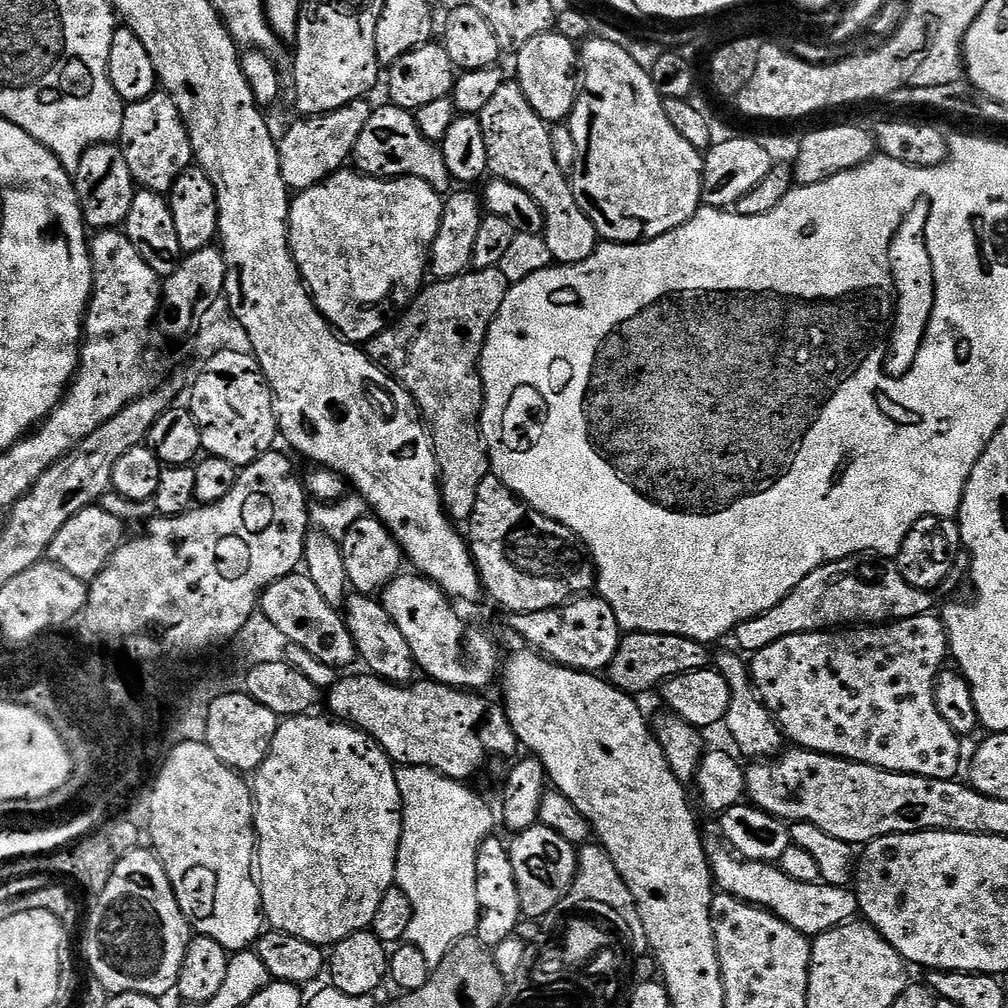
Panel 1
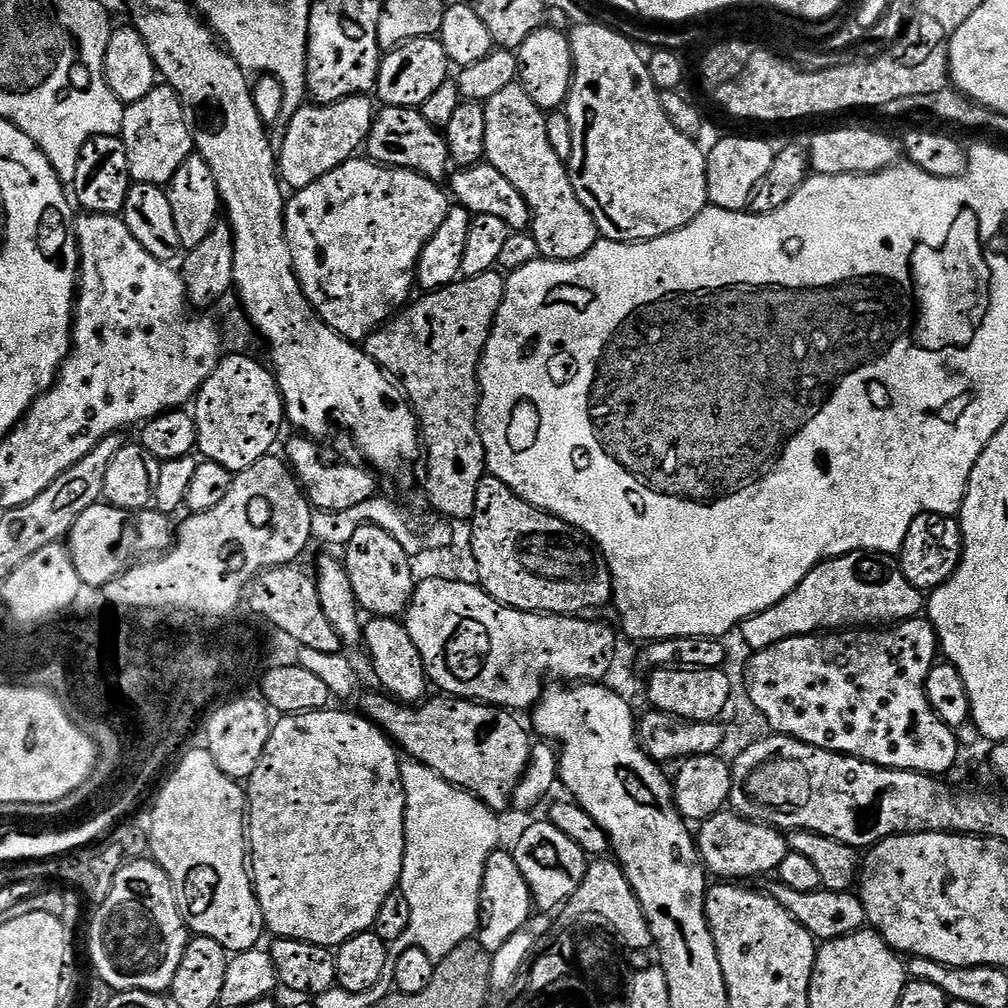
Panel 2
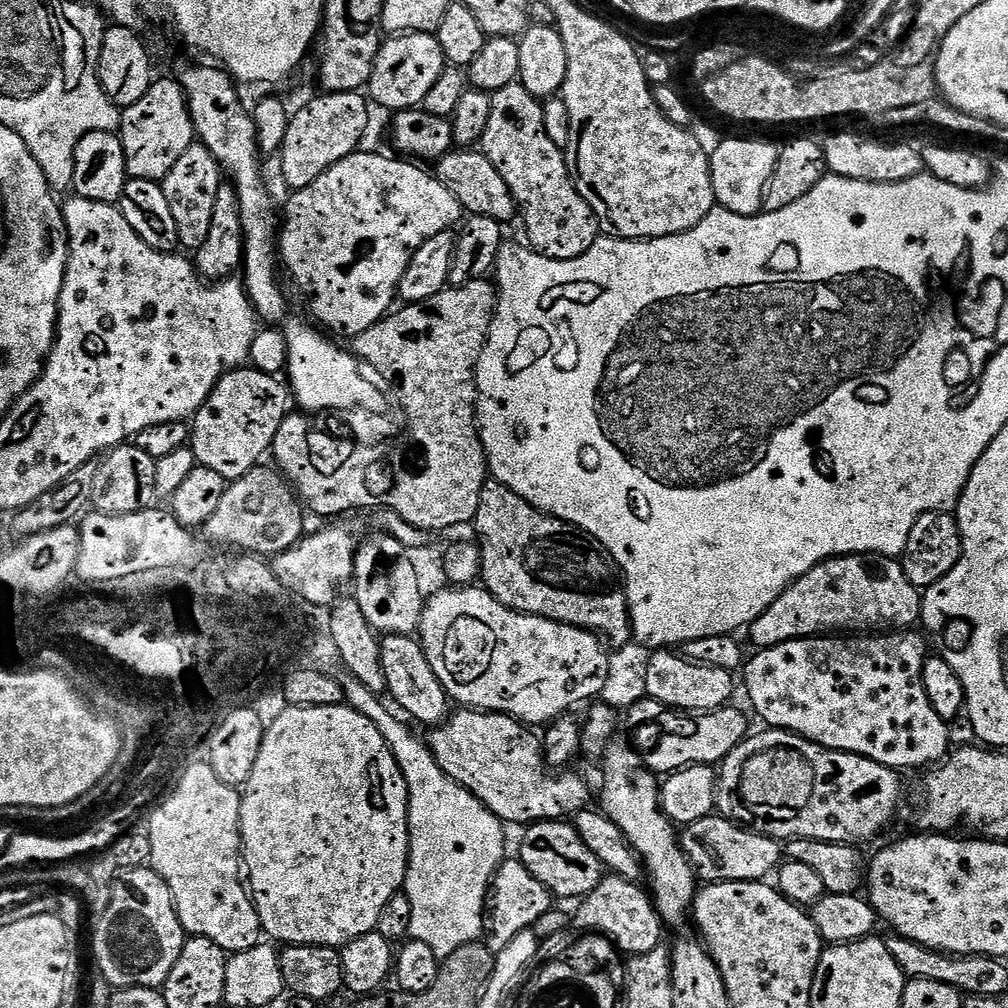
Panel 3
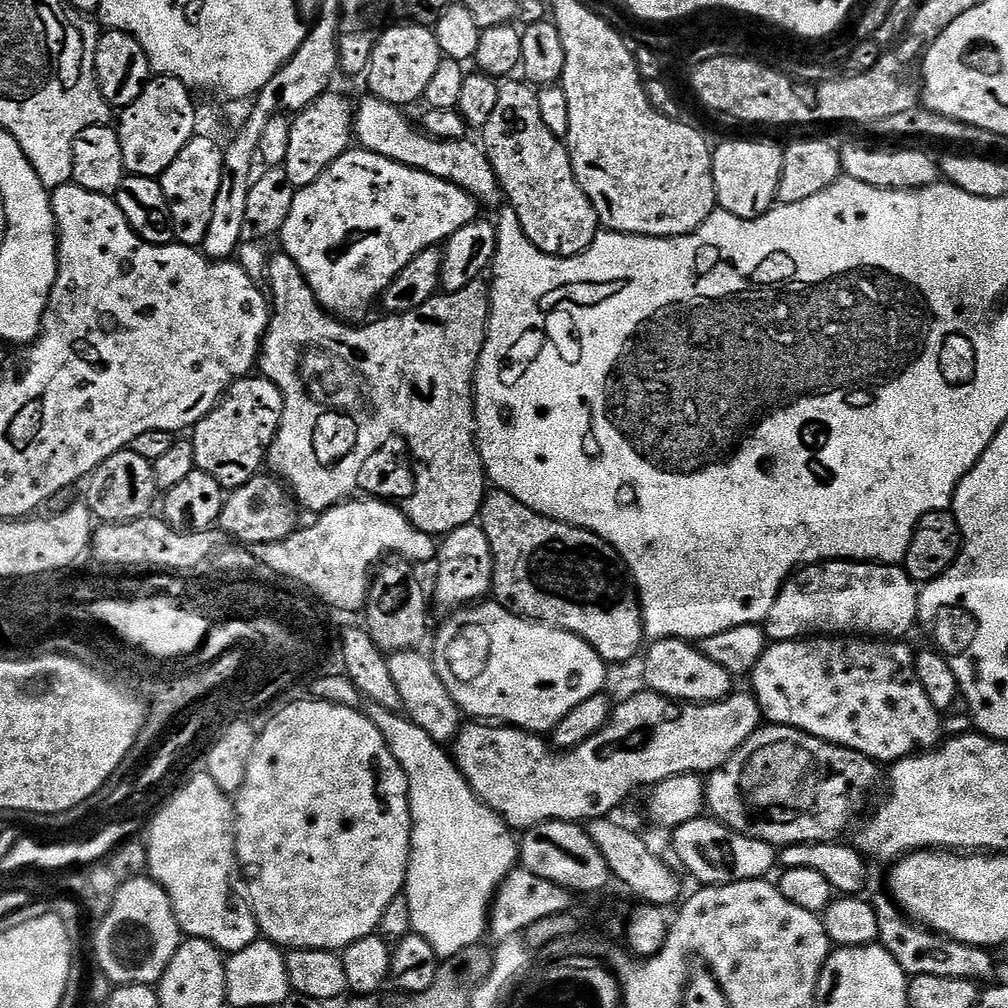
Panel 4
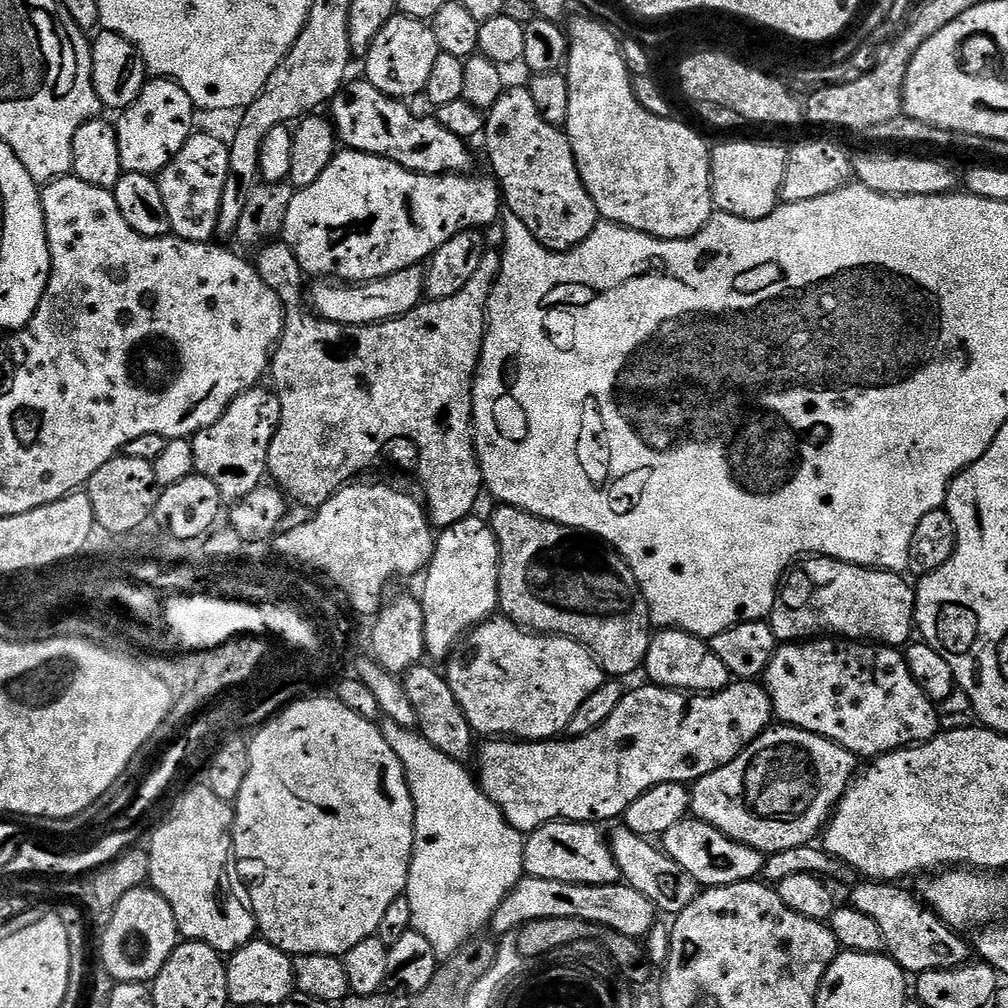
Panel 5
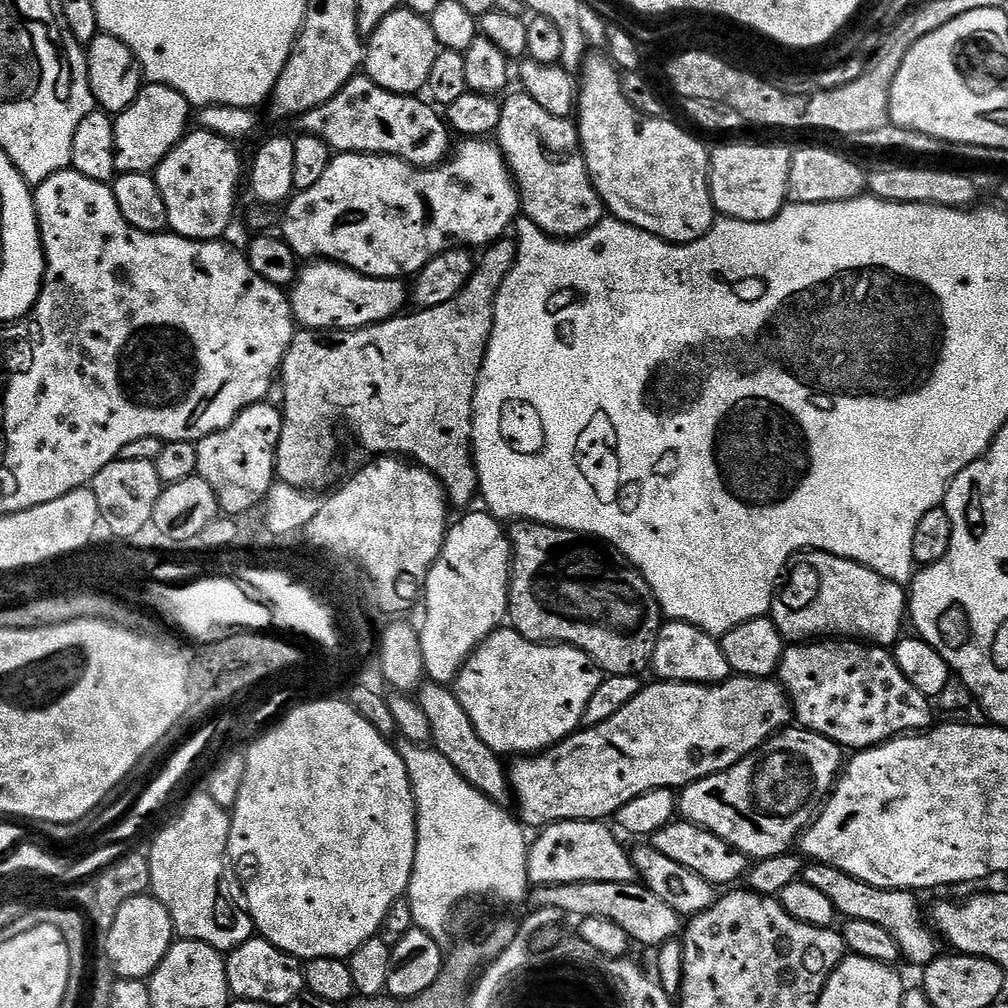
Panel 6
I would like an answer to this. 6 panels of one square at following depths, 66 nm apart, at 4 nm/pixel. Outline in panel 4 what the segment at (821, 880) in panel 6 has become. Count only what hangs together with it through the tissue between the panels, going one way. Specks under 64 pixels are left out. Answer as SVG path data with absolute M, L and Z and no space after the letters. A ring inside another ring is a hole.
M891 895L871 897L870 903L878 918L878 934L880 947L886 949L902 966L902 970L910 978L930 974L931 976L949 976L950 978L966 978L977 982L992 982L997 979L996 960L991 951L978 946L963 944L957 940L951 940L949 936L940 936L931 932L915 920L909 920L901 910L900 905L892 899Z

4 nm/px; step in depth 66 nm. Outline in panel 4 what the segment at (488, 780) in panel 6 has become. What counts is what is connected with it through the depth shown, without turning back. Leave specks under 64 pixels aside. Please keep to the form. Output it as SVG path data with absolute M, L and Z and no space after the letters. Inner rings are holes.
M413 650L410 652L394 652L388 656L390 674L398 686L398 694L402 697L402 712L409 720L412 720L430 738L434 738L440 744L451 745L455 741L462 727L462 713L460 707L450 698L450 690L438 678L438 670L432 663L431 655L423 651Z

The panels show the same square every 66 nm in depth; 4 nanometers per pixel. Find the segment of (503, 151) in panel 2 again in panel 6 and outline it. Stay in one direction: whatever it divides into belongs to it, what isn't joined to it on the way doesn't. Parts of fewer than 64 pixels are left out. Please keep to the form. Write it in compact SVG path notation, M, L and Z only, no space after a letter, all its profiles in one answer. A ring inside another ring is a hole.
M522 90L507 96L500 106L502 118L498 118L494 143L516 182L523 219L534 222L553 238L570 240L584 236L605 219L606 209L584 161L579 127L569 118L550 114Z

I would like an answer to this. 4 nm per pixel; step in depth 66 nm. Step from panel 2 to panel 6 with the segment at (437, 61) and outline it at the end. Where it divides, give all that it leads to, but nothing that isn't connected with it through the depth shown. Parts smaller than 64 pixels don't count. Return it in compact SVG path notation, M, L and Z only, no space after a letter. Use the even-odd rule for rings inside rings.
M401 6L386 14L378 30L367 37L362 68L372 81L386 90L403 96L420 94L427 89L430 69L441 50L434 38L431 19Z

